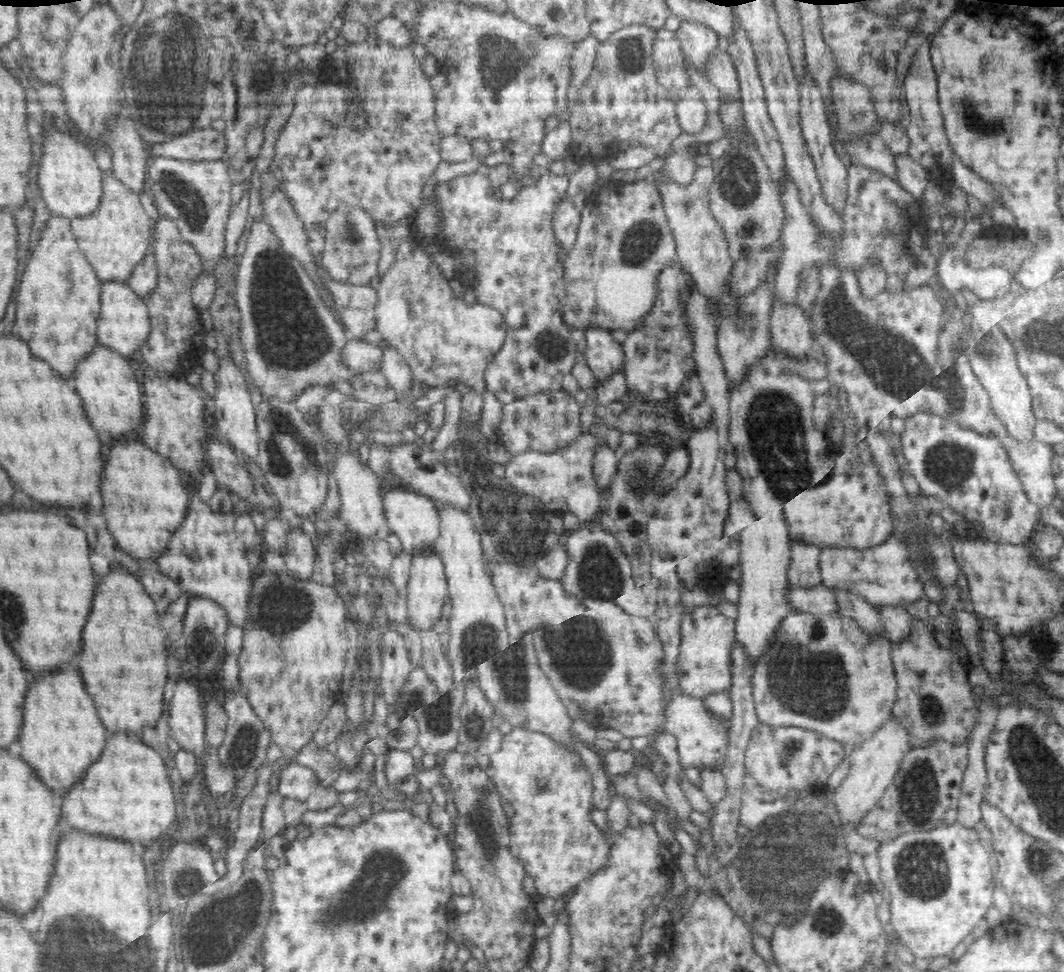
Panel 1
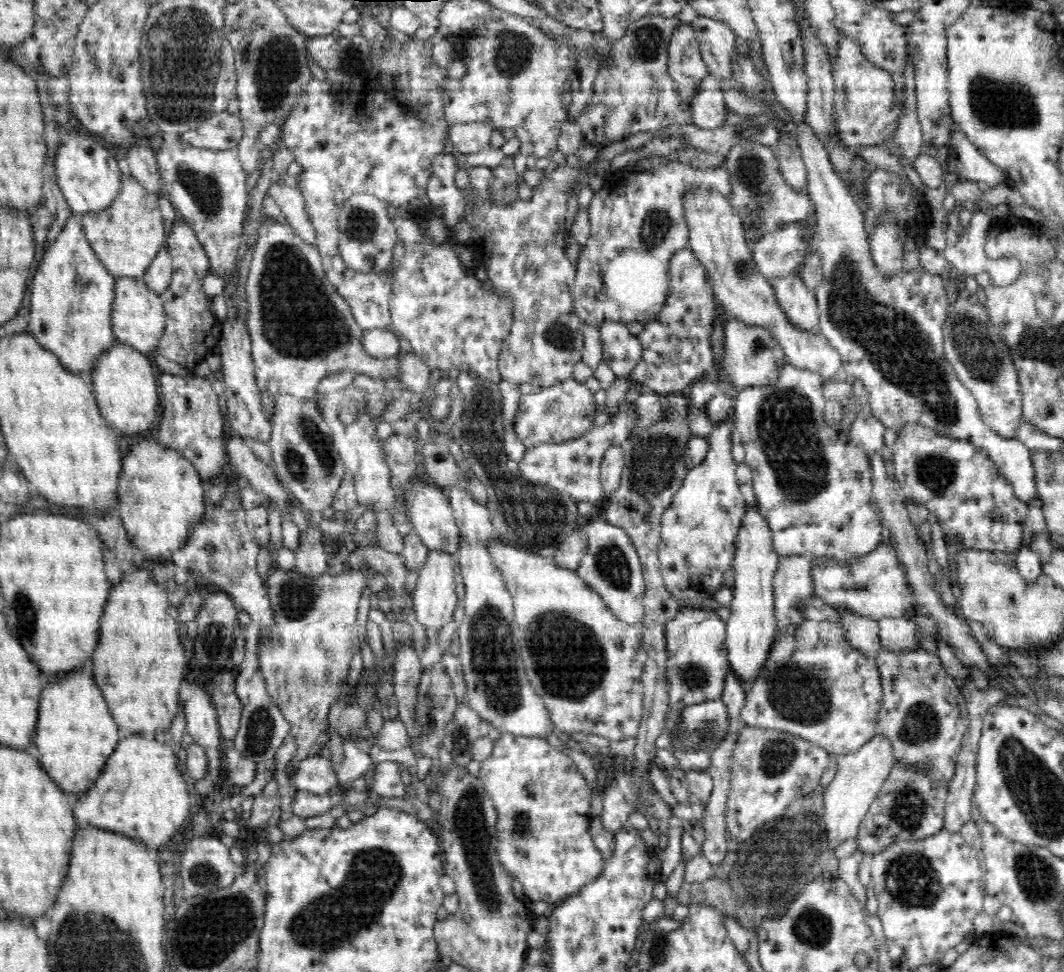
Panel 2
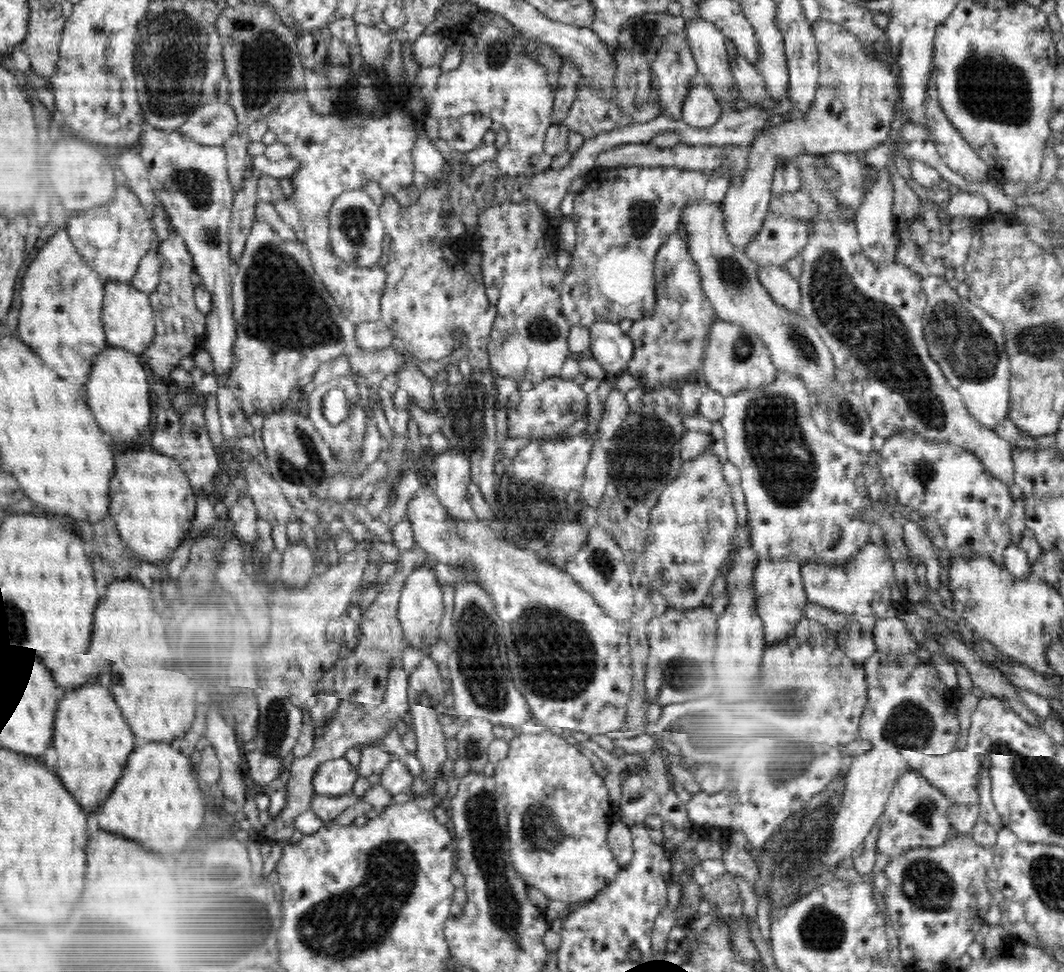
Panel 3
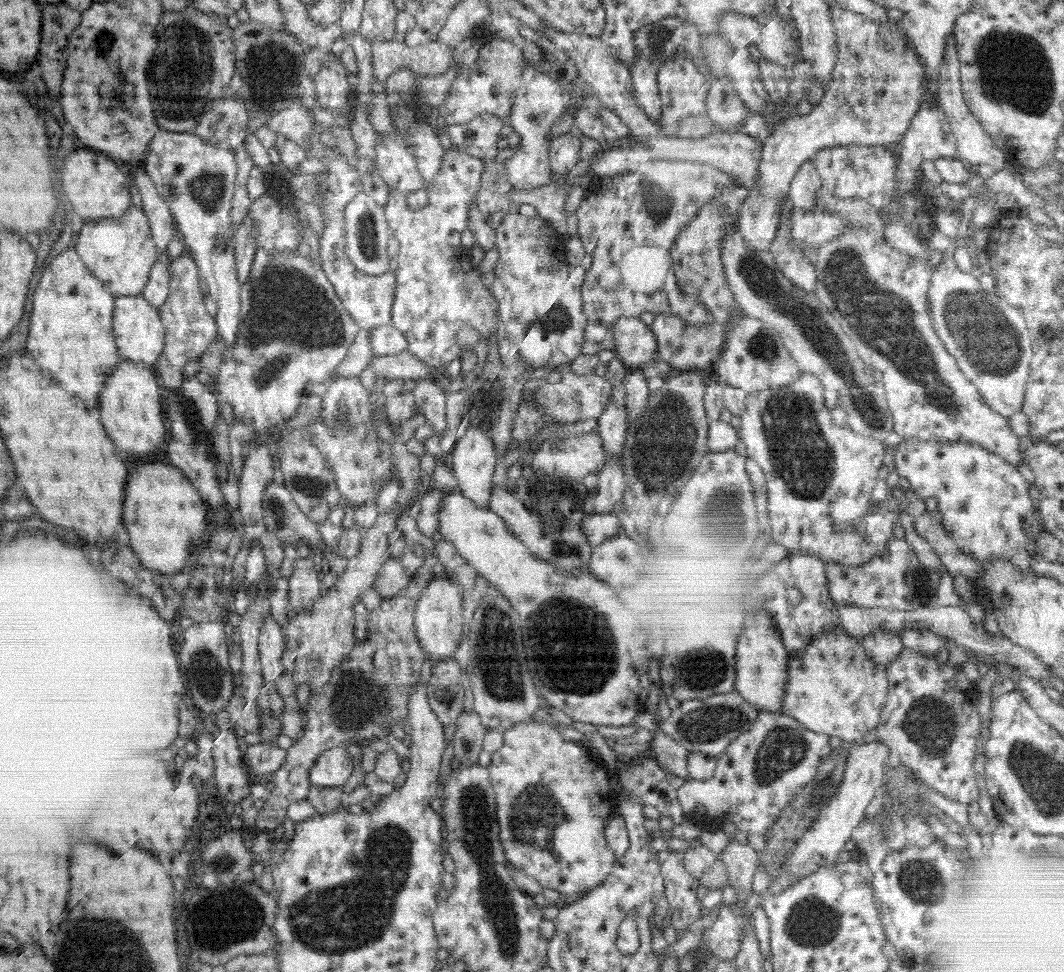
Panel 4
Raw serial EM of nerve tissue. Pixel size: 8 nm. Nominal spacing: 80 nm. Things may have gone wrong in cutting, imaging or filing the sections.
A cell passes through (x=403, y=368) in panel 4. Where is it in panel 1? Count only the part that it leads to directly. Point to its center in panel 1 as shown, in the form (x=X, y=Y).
(x=291, y=342)

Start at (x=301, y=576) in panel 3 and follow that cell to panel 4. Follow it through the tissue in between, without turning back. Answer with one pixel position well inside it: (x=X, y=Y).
(x=304, y=589)

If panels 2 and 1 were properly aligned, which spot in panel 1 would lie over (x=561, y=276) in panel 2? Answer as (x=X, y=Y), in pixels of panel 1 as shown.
(x=550, y=284)

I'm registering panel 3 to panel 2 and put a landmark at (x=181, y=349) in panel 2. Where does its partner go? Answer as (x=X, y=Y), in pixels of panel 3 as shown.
(x=168, y=348)

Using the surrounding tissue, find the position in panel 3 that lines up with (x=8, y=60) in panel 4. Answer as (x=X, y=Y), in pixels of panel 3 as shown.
(x=1, y=52)

